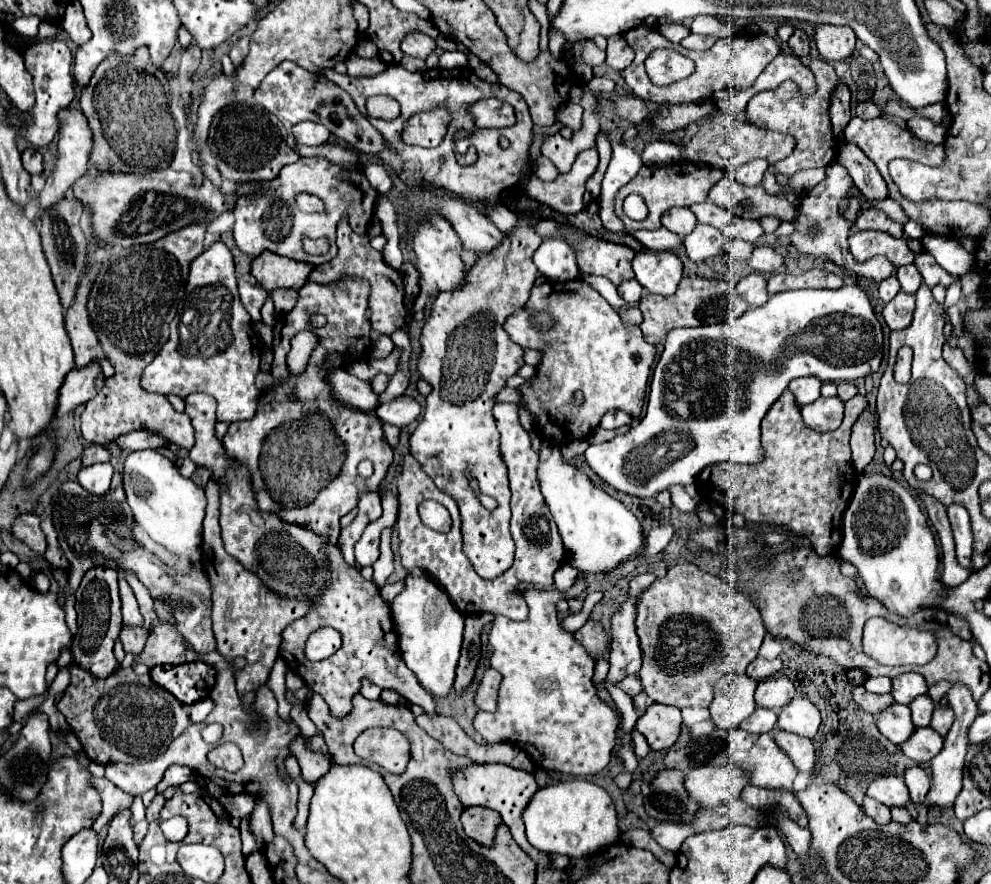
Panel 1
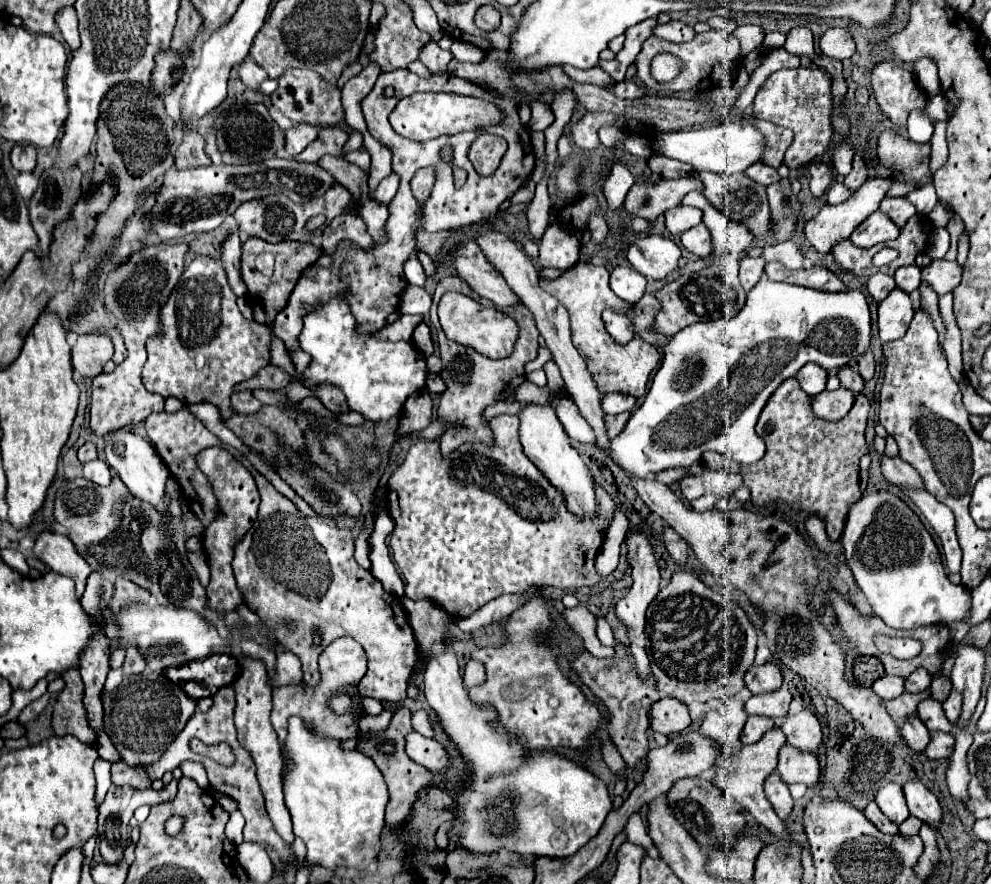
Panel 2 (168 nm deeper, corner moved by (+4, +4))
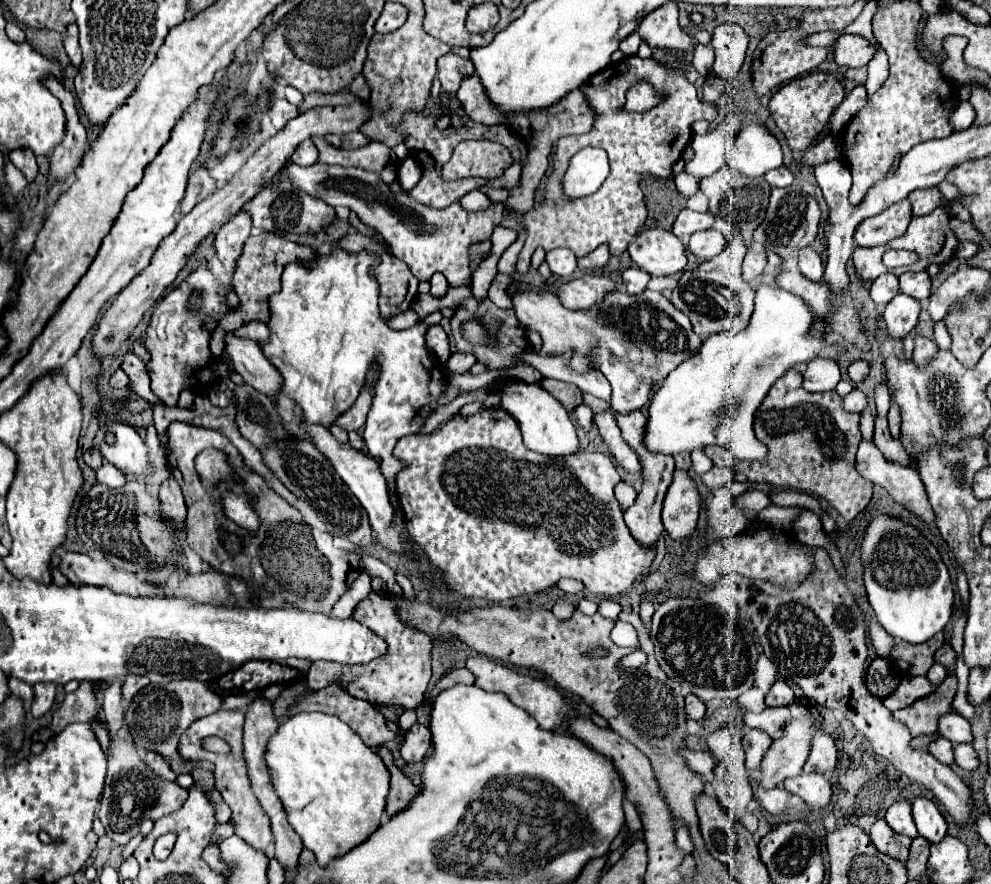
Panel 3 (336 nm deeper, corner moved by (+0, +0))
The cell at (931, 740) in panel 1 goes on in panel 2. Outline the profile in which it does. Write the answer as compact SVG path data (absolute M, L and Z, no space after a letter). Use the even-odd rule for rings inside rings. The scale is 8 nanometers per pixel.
M932 732L932 744L928 744L928 748L924 750L924 754L928 758L948 758L954 750L954 736L952 734L944 734L944 732Z

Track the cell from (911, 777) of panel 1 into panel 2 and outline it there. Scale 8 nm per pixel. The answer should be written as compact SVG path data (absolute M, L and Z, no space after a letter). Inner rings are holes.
M912 780L912 782L904 784L904 794L906 794L910 816L920 818L930 828L938 828L940 826L942 808L938 804L938 798L920 780Z

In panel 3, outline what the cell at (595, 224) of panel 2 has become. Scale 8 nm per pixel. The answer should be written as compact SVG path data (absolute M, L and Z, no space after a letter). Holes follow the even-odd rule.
M600 244L600 248L596 248L596 252L590 252L584 258L578 258L578 268L580 270L594 270L594 268L602 268L610 258L608 252L608 244Z

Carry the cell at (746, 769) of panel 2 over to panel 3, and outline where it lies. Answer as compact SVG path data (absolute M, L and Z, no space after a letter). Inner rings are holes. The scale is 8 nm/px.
M792 720L784 728L784 736L774 740L770 750L764 754L760 768L752 772L752 778L762 788L776 788L784 778L802 772L802 766L810 752L812 728L808 722Z

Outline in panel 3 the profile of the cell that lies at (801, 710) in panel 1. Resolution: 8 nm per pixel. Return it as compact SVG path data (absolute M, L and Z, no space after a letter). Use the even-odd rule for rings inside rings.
M814 730L810 756L804 764L804 772L826 772L834 770L834 766L836 766L836 746L832 736L822 730Z

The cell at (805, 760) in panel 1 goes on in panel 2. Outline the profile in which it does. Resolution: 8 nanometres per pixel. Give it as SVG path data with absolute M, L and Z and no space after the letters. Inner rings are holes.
M788 744L780 750L776 770L786 784L800 782L806 786L816 786L820 780L820 764L816 756L810 752L794 752L794 748Z

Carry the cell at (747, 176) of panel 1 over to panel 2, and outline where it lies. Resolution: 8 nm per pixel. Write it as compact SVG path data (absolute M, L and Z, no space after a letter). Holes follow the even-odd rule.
M764 162L752 164L752 166L746 170L746 174L748 174L754 182L764 184L764 186L774 184L774 182L778 182L778 180L780 180L778 170L776 170L776 168L772 168L772 166L768 166L768 164L764 164Z

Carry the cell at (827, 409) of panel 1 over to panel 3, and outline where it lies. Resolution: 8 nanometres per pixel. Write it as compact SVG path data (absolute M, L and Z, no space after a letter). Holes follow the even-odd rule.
M854 388L850 394L842 398L842 408L846 412L862 412L866 408L866 396L858 388Z

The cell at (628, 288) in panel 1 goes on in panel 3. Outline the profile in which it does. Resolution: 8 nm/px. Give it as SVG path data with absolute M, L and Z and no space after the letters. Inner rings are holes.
M628 268L622 272L622 284L624 284L624 290L634 296L634 294L640 294L646 290L646 284L650 280L650 274L646 274L644 270L640 268Z

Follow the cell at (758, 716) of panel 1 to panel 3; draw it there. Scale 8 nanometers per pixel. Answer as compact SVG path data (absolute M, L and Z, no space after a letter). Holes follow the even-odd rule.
M748 730L744 734L744 750L746 750L746 768L756 770L760 766L760 760L764 752L770 748L772 738L766 732L760 730Z

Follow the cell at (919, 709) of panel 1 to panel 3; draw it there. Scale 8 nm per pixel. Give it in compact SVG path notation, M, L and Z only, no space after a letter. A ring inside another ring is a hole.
M948 712L948 714L940 716L940 720L938 720L938 734L948 738L952 744L972 742L970 724L958 712Z

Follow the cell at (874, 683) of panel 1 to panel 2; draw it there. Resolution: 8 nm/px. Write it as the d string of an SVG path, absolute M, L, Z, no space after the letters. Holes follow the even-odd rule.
M886 676L884 680L876 680L872 690L884 700L892 700L904 692L904 680L906 678L900 678L900 676Z

